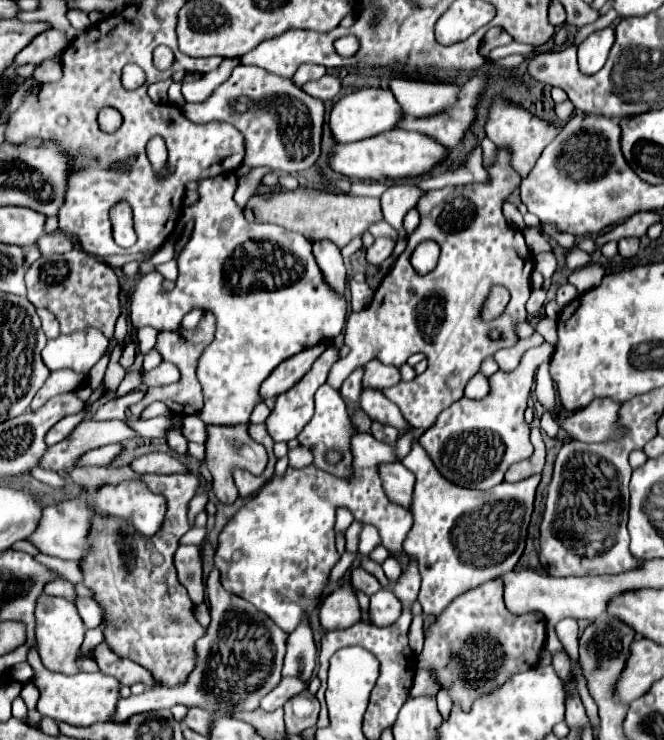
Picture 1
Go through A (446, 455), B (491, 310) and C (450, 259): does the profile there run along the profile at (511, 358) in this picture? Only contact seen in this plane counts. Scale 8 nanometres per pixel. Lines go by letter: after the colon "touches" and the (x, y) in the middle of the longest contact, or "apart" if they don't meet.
A: touches (520, 358)
B: apart
C: touches (506, 347)

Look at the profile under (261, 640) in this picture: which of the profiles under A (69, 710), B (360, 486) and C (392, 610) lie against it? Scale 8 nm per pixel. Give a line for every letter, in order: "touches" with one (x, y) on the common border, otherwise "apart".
A: touches (114, 709)
B: touches (248, 602)
C: apart

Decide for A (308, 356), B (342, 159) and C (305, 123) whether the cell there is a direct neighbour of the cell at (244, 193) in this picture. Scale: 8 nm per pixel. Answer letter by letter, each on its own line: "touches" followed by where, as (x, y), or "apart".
A: apart
B: apart
C: touches (264, 166)

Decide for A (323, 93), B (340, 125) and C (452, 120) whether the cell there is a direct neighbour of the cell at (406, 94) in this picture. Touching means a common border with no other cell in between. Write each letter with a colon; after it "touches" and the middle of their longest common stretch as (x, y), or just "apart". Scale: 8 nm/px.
A: apart
B: touches (396, 100)
C: touches (434, 112)

